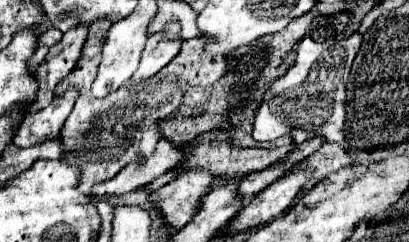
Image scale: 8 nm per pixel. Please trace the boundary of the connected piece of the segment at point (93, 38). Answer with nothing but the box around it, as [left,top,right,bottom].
[54,19,182,193]

